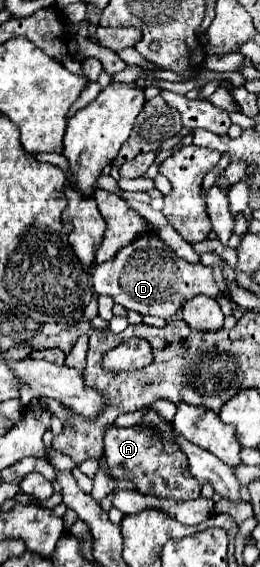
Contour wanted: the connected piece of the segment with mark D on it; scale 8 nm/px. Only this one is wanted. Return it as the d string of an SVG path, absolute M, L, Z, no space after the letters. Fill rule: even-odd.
M146 232L136 242L124 246L116 258L94 266L92 284L96 294L112 296L114 302L122 304L128 310L134 310L142 316L152 314L170 320L178 314L184 302L192 300L198 294L218 298L220 292L212 278L212 268L204 264L188 264L178 258L154 232Z

